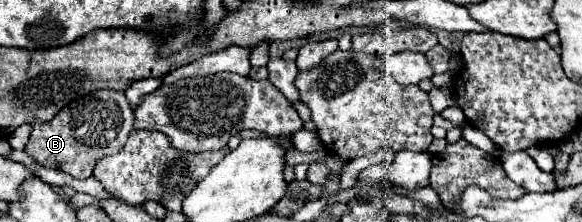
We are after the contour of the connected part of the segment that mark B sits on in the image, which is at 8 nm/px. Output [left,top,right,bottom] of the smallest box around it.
[24,89,134,179]

